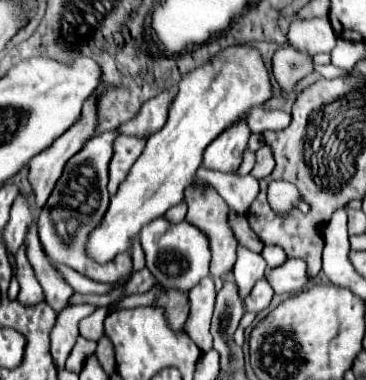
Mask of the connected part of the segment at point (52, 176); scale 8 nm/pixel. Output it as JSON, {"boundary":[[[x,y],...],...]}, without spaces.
{"boundary":[[[89,96],[87,102],[83,104],[83,112],[81,112],[81,118],[77,124],[73,124],[63,136],[57,138],[57,142],[53,142],[47,150],[43,150],[41,154],[37,154],[31,162],[29,162],[29,182],[33,186],[33,194],[35,194],[35,208],[41,210],[55,186],[55,182],[59,180],[61,172],[63,172],[63,166],[67,164],[67,160],[71,156],[75,156],[89,138],[93,138],[97,134],[97,126],[99,126],[99,120],[97,120],[97,102],[99,102],[99,96]]]}

